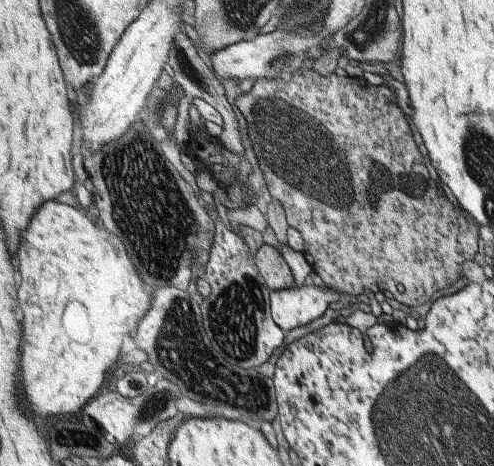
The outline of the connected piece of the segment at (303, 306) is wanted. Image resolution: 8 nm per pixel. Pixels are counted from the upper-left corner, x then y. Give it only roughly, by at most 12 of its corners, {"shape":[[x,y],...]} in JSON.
{"shape":[[296,285],[270,295],[285,333],[319,319],[341,292]]}

